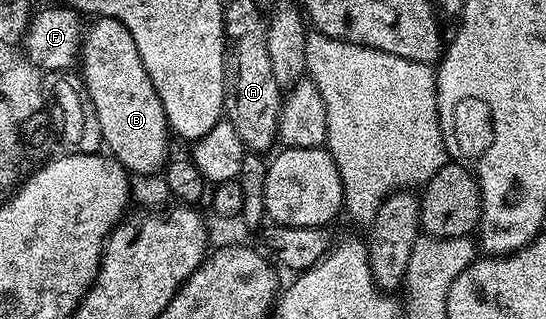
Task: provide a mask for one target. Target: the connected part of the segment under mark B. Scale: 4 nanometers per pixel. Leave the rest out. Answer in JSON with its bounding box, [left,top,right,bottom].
[79,16,171,174]

